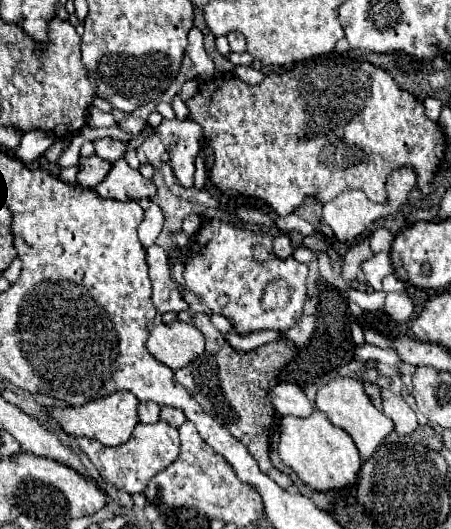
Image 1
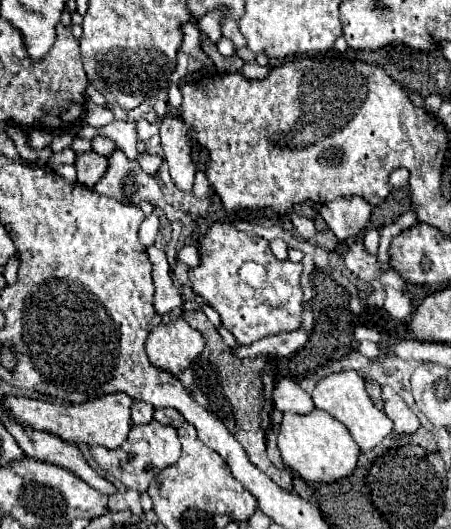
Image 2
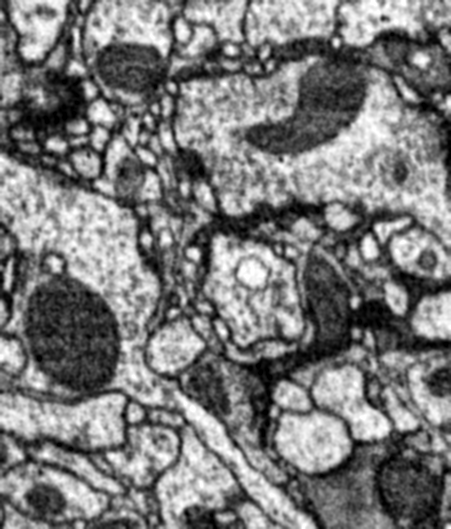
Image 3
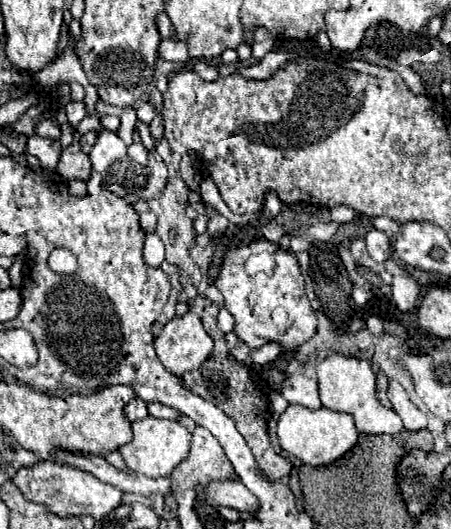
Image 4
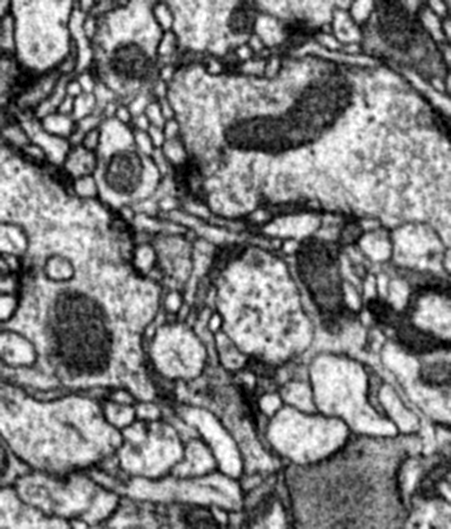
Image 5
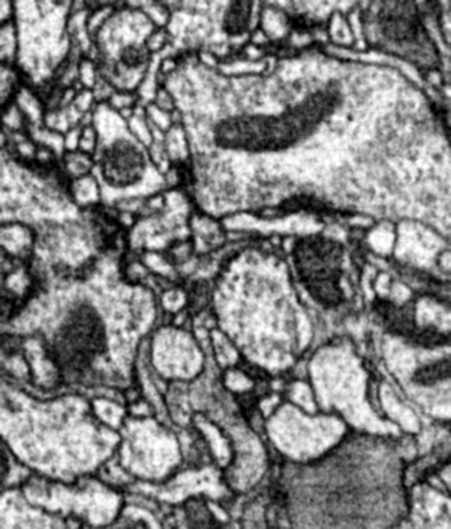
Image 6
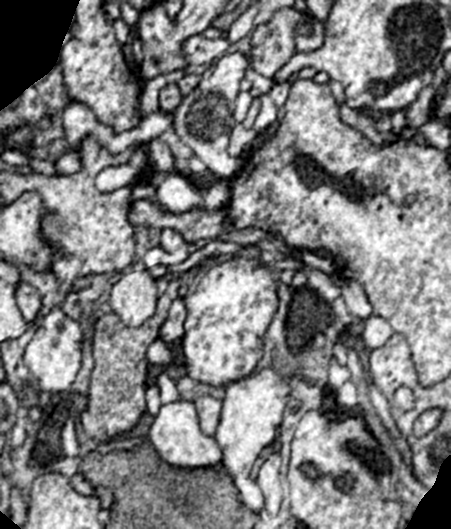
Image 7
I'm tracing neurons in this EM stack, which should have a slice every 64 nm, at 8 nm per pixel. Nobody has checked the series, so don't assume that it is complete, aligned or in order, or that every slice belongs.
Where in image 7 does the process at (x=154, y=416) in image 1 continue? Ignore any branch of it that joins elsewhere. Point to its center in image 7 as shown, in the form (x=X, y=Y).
(x=28, y=303)

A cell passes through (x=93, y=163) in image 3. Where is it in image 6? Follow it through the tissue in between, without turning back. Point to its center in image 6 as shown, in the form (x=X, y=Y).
(x=78, y=163)

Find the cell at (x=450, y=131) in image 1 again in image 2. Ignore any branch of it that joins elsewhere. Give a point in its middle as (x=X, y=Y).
(x=446, y=113)

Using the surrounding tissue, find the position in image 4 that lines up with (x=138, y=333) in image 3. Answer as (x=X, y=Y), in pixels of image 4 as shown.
(x=145, y=329)

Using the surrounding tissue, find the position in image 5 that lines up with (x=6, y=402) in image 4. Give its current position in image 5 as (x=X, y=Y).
(x=0, y=406)

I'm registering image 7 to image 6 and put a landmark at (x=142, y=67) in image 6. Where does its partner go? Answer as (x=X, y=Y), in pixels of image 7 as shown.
(x=282, y=63)

